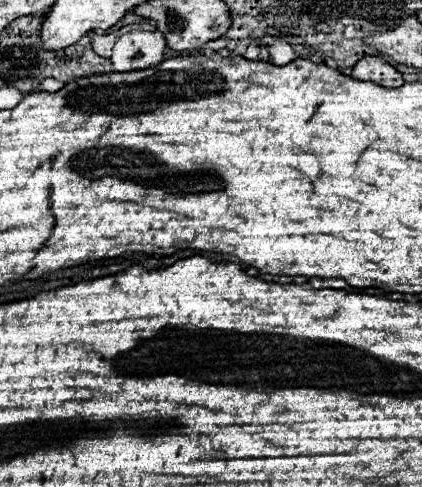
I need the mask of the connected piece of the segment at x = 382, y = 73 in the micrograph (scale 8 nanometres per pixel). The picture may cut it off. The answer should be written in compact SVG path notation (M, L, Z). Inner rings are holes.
M363 56L355 66L351 76L355 80L367 80L385 88L399 88L405 80L399 70L395 70L381 56Z

